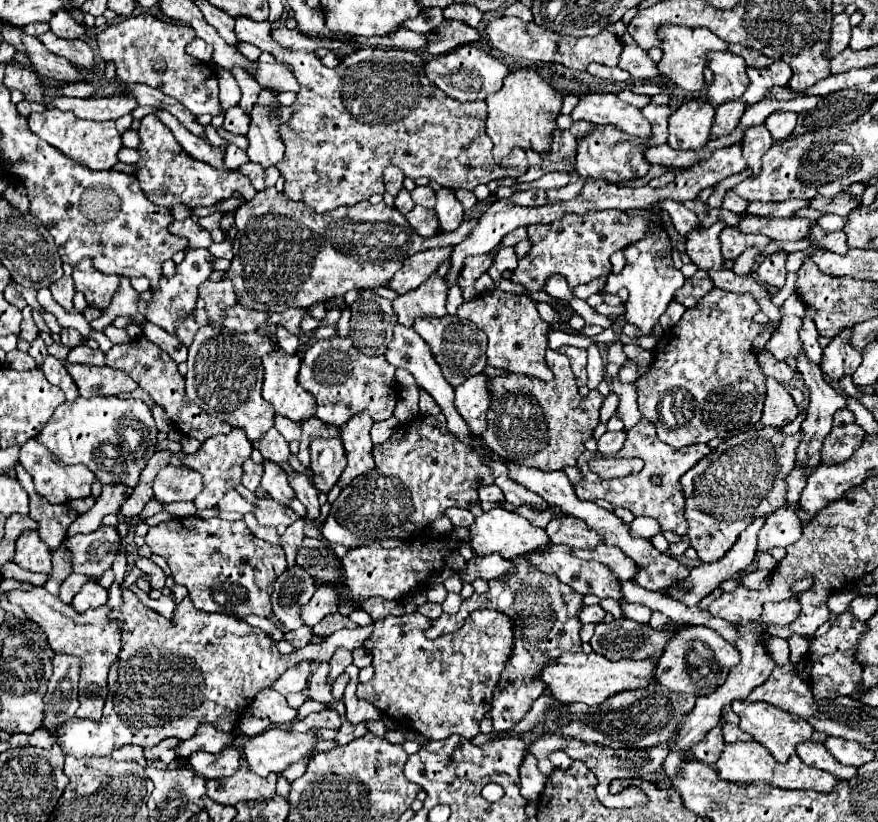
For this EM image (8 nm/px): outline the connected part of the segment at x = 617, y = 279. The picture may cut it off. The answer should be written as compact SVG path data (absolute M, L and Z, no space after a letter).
M647 232L647 238L643 238L641 242L629 244L623 252L625 252L627 264L619 274L613 274L607 280L605 290L616 294L616 291L621 288L627 288L629 298L625 302L625 308L627 308L625 320L637 328L637 334L635 334L637 338L655 336L653 328L659 316L665 312L667 304L673 300L673 294L679 290L679 286L683 286L685 276L675 268L671 260L671 242L667 232L661 232L659 236L653 236L651 232Z

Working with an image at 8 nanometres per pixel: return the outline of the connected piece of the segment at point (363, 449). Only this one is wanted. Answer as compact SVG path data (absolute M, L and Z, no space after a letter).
M367 412L355 414L341 432L343 448L347 456L347 466L339 478L339 488L345 488L353 482L353 478L367 474L367 470L375 470L373 462L373 444L369 438L369 430L373 426L373 420Z

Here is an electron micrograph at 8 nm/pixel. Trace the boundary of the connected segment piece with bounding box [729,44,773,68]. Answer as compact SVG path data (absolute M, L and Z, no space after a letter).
M729 44L729 52L745 58L747 66L751 66L751 68L765 68L765 66L769 66L769 64L773 62L771 58L767 58L767 56L761 54L759 50L751 50L751 48L739 46L739 44Z

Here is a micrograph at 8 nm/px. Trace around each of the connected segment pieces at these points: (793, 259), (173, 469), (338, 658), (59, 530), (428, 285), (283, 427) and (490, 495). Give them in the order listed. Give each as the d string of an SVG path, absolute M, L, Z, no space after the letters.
M810 246L804 251L791 253L787 257L786 269L788 272L797 272L802 265L803 260L809 255L809 252L820 250L817 246Z
M165 466L153 484L153 496L161 504L195 500L203 488L201 474L177 466Z
M339 648L335 654L333 654L333 658L331 658L331 672L329 672L329 680L333 682L337 676L341 676L343 672L345 672L345 668L351 664L351 652L349 650L343 650L343 648Z
M17 474L17 478L19 478L21 486L29 492L29 498L31 498L29 516L39 522L37 532L41 534L43 542L47 544L47 548L51 552L55 552L61 546L61 542L63 542L63 538L67 534L67 528L77 518L77 512L73 508L69 508L69 506L53 506L47 500L43 500L35 492L33 478L29 474Z
M431 274L417 290L397 296L393 300L393 310L399 318L399 324L413 326L417 316L445 316L447 290L447 282L443 282L441 276Z
M275 414L275 428L281 432L281 436L283 436L287 442L301 438L301 424L291 422L289 418L283 418L283 416L279 416L279 414Z
M495 484L483 486L483 490L479 492L479 502L481 502L483 512L491 510L491 508L493 508L497 502L501 502L501 500L505 500L505 498L503 498L503 492L501 492Z

